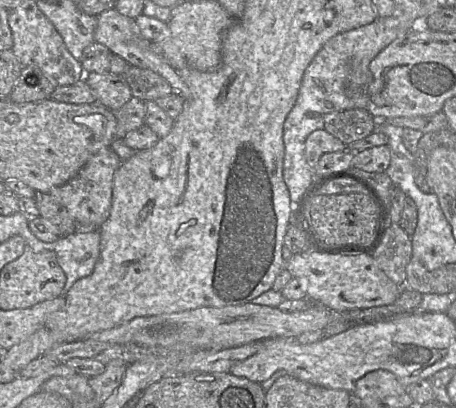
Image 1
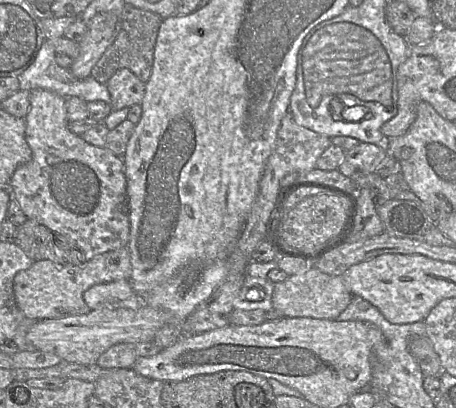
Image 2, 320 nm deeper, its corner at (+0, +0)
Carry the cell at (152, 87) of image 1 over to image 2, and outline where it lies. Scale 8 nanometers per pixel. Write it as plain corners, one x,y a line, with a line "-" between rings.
125,4
121,14
121,30
93,67
91,76
106,85
117,70
126,68
146,83
152,72
155,43
163,20
158,14

